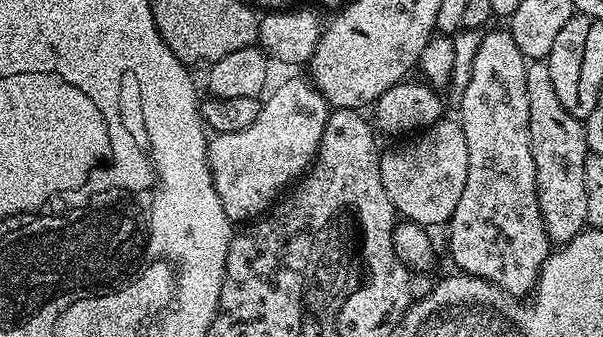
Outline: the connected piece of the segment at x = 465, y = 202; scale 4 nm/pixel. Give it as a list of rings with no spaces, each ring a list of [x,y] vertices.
[[[508,30],[502,32],[487,31],[480,42],[480,50],[476,50],[476,58],[472,62],[472,74],[468,82],[468,90],[464,90],[460,105],[460,123],[464,130],[464,142],[468,142],[468,182],[464,182],[464,194],[460,194],[460,202],[456,202],[456,210],[448,221],[450,228],[450,256],[459,273],[467,276],[475,276],[481,280],[492,282],[500,290],[519,298],[526,298],[533,293],[538,285],[538,278],[542,275],[542,266],[546,257],[552,251],[552,245],[548,234],[544,230],[544,218],[540,214],[540,202],[536,190],[536,162],[532,162],[532,146],[530,145],[530,131],[528,130],[528,86],[526,85],[526,57],[520,54],[516,42],[512,42],[512,34]]]

